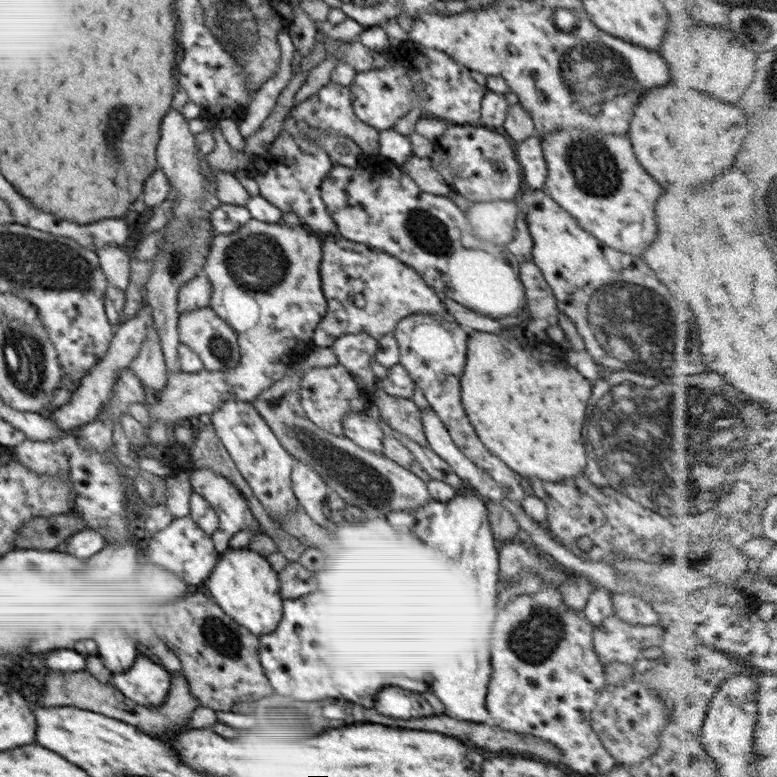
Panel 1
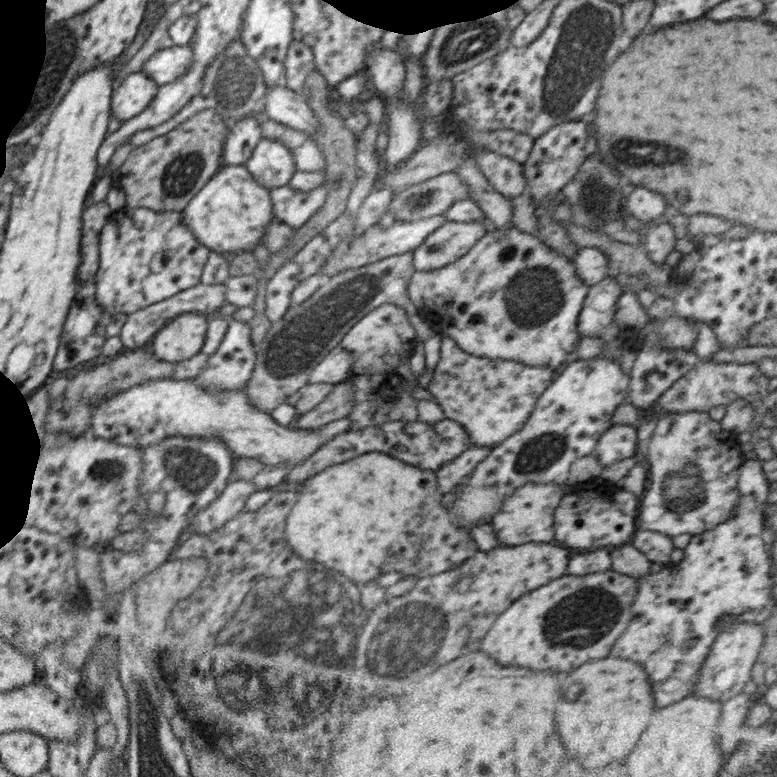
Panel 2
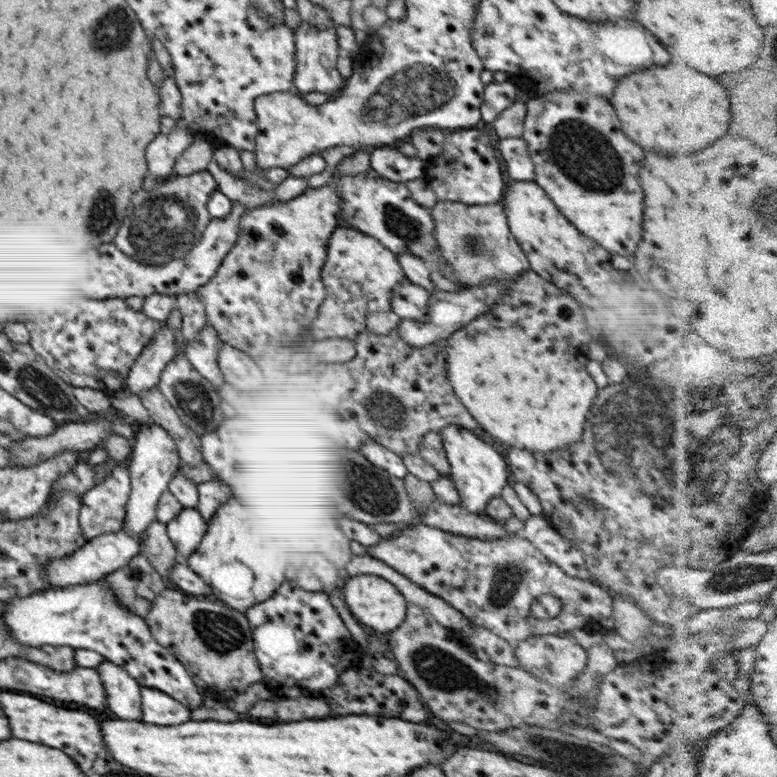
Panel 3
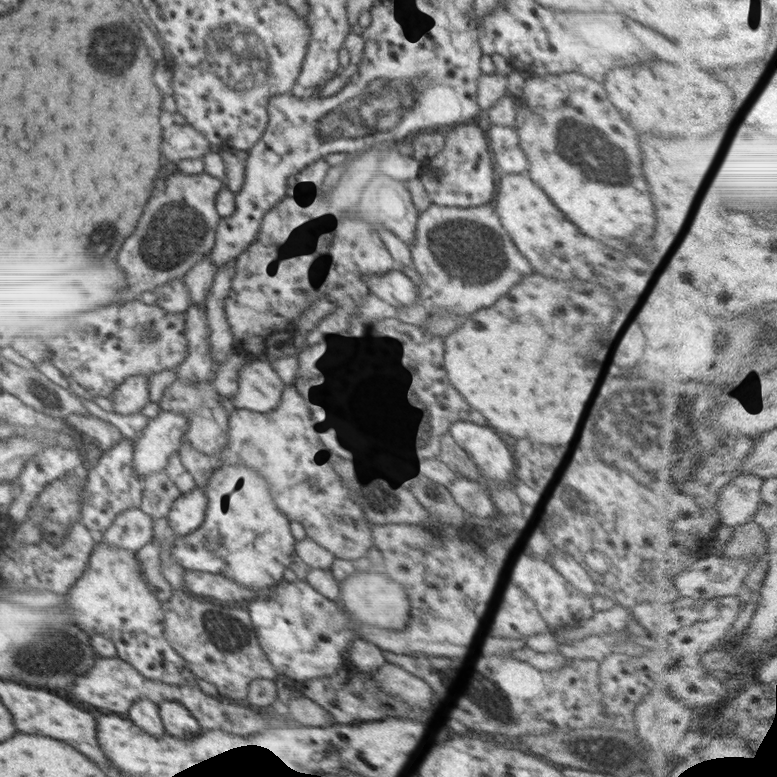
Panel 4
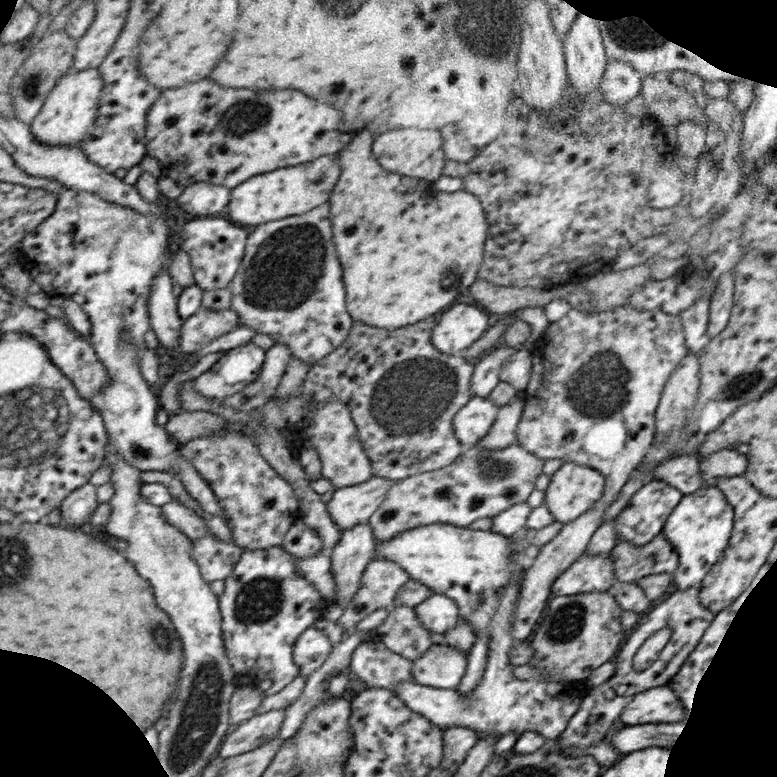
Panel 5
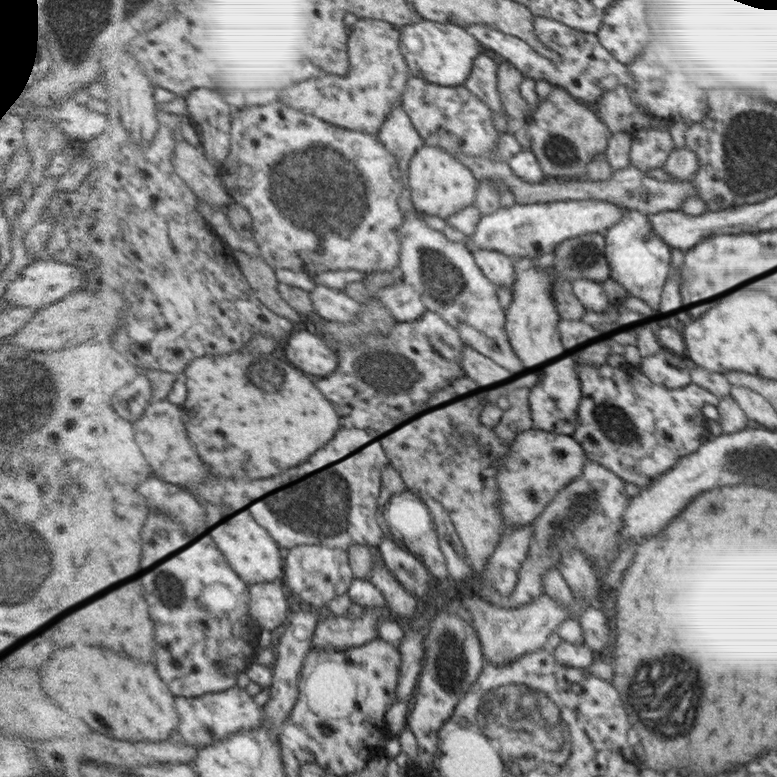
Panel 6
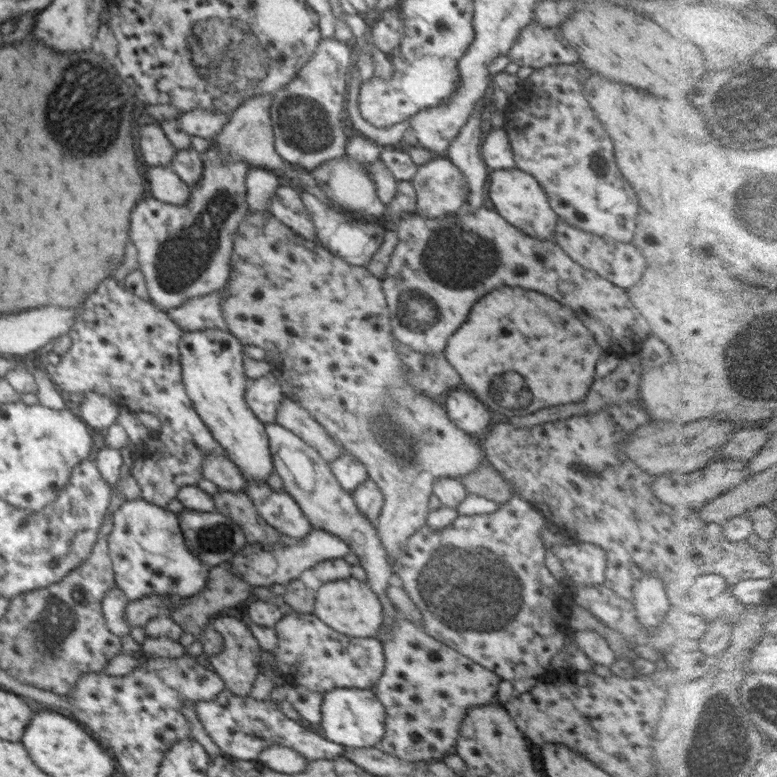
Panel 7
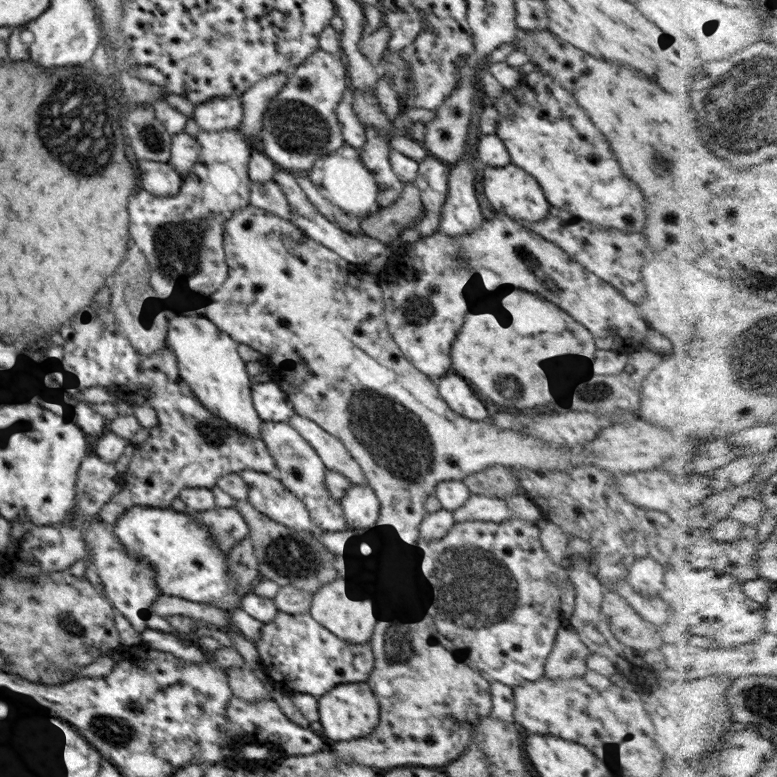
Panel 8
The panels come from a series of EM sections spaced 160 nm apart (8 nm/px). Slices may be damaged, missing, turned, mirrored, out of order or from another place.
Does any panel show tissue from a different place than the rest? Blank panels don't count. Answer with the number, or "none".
none

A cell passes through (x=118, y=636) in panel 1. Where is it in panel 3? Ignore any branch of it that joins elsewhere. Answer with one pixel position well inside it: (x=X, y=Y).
(x=123, y=694)

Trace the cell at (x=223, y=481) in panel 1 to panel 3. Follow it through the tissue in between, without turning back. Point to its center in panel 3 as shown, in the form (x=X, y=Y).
(x=213, y=494)

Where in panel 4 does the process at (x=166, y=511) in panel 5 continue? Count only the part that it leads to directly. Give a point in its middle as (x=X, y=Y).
(x=199, y=280)

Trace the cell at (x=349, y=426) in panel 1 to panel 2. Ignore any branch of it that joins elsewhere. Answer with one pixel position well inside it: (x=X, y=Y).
(x=333, y=370)

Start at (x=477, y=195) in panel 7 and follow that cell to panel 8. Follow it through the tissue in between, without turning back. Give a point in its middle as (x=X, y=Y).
(x=462, y=214)

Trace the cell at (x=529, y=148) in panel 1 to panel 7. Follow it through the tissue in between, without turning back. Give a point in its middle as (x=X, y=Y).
(x=498, y=153)

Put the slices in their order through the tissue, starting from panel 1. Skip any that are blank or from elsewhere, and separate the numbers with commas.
1, 2, 3, 4, 5, 6, 7, 8

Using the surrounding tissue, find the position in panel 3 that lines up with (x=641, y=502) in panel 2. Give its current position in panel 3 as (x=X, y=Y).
(x=449, y=125)

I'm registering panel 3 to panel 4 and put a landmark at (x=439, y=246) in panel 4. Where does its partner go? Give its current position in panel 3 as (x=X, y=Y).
(x=442, y=242)

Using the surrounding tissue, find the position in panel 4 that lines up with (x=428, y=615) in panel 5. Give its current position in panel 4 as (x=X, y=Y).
(x=187, y=497)

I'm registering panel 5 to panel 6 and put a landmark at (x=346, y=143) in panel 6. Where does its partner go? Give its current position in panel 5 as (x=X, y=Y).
(x=638, y=419)

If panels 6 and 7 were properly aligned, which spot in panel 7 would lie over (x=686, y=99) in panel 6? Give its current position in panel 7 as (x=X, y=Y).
(x=118, y=696)

